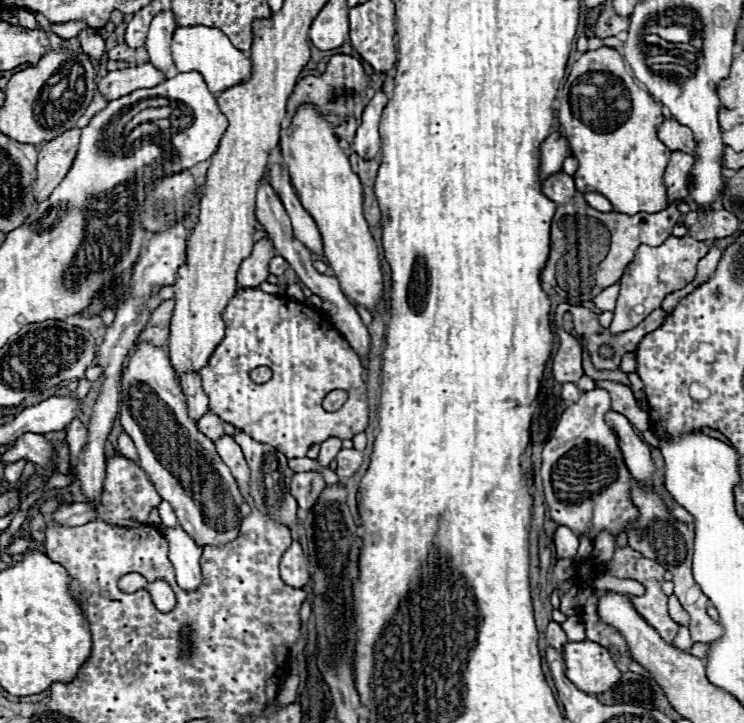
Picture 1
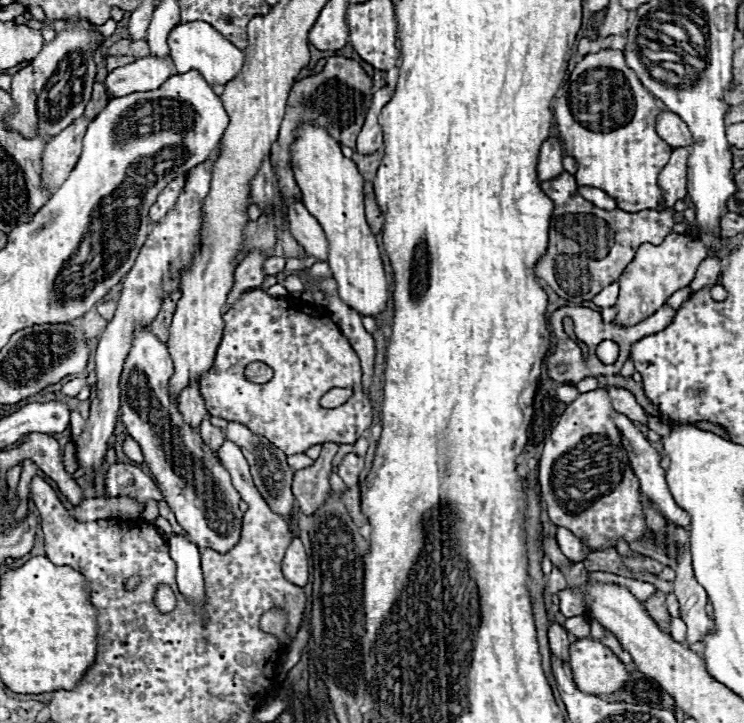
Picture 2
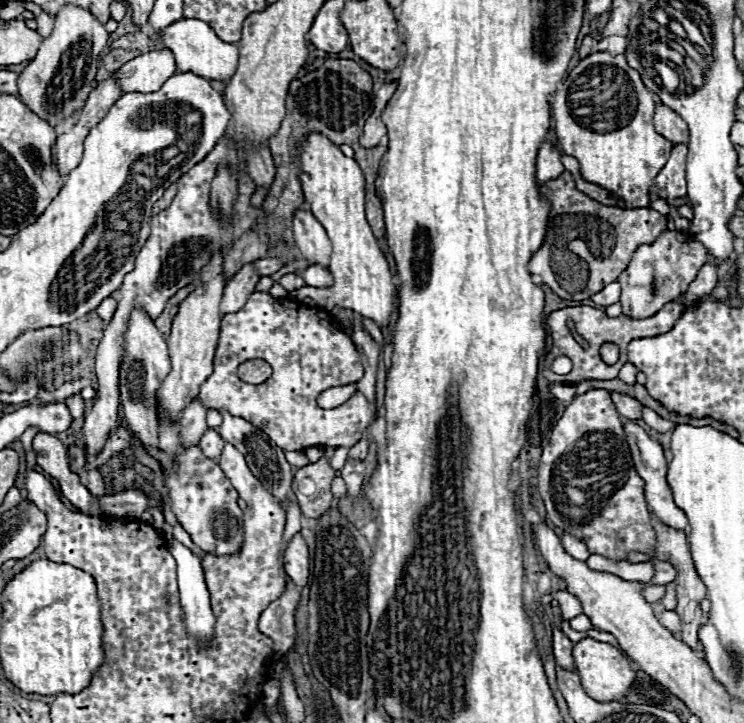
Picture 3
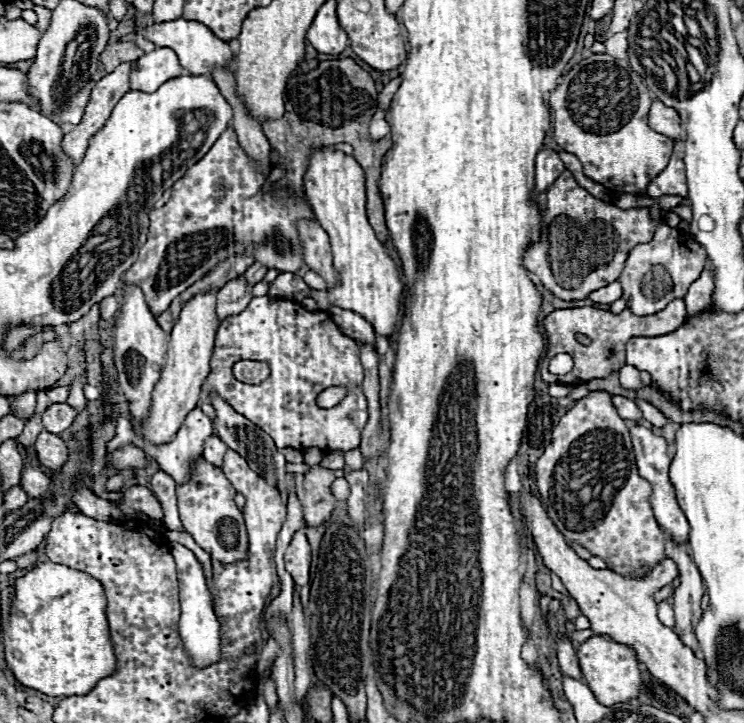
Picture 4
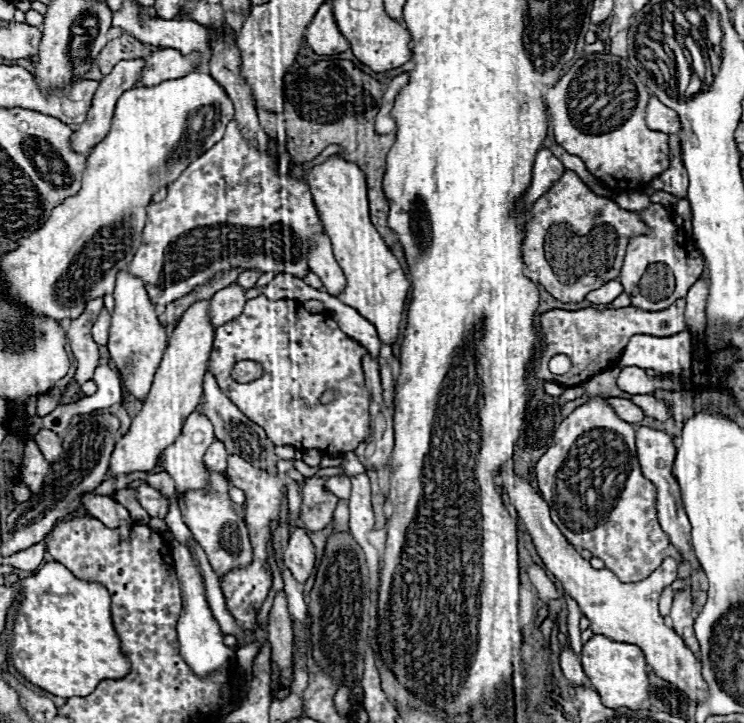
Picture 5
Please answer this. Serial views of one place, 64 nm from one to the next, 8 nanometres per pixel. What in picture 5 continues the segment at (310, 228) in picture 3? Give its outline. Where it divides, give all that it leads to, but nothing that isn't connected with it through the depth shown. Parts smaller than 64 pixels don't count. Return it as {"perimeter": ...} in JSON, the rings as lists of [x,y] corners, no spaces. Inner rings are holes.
{"perimeter":[[[316,236],[312,240],[312,250],[308,254],[308,266],[314,274],[320,276],[328,294],[338,294],[346,288],[346,278],[342,268],[338,266],[328,236]]]}

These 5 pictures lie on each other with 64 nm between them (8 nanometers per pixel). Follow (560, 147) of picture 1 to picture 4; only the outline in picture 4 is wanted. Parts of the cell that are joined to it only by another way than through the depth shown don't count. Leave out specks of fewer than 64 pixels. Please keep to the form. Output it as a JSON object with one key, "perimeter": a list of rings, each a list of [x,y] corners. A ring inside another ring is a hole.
{"perimeter":[[[542,148],[536,156],[536,186],[534,186],[534,194],[544,192],[562,172],[564,172],[564,164],[558,158],[558,154],[550,148]]]}

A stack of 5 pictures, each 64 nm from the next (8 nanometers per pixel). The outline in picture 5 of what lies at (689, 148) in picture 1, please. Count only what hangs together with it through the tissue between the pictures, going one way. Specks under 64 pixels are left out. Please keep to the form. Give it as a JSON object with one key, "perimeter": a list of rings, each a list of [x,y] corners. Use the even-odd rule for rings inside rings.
{"perimeter":[[[650,96],[650,100],[648,100],[646,124],[650,130],[664,132],[664,134],[676,134],[682,128],[678,122],[678,114],[674,110],[666,108],[656,96]]]}

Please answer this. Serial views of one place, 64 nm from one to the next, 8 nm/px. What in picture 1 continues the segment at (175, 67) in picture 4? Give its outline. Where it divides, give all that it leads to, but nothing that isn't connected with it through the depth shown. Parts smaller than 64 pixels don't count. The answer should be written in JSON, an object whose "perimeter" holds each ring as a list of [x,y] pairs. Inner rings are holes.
{"perimeter":[[[144,62],[144,64],[132,66],[132,68],[108,72],[104,78],[98,80],[98,90],[108,100],[116,100],[116,98],[122,98],[140,88],[154,88],[154,86],[162,84],[164,80],[166,80],[166,76],[162,70],[154,68],[154,64],[150,64],[150,62]]]}

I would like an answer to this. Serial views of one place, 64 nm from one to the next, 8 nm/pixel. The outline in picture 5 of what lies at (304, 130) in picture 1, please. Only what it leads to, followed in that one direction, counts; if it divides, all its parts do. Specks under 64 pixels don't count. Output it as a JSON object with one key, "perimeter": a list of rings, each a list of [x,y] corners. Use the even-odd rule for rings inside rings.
{"perimeter":[[[332,156],[324,164],[310,168],[306,180],[310,184],[310,192],[314,196],[314,204],[318,208],[324,230],[332,240],[334,256],[346,274],[348,286],[342,294],[338,294],[338,298],[344,304],[356,308],[368,322],[372,322],[378,330],[380,340],[392,346],[398,340],[398,330],[412,284],[370,222],[364,172],[356,164]]]}

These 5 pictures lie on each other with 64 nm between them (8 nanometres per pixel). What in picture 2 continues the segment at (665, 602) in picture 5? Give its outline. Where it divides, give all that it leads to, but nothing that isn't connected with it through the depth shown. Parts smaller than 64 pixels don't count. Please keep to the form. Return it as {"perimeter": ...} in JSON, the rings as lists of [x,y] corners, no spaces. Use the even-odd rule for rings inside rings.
{"perimeter":[[[670,618],[670,634],[676,642],[686,640],[686,624],[680,618]]]}

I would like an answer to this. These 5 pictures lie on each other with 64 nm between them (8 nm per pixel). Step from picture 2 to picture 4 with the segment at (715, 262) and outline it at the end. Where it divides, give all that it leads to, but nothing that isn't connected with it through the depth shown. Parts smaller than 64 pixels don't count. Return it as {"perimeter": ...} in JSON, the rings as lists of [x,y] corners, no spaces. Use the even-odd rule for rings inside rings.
{"perimeter":[[[704,270],[704,272],[700,274],[700,278],[688,288],[688,294],[684,296],[688,316],[698,316],[698,314],[702,314],[704,310],[710,308],[712,290],[714,290],[712,272],[710,272],[710,270]]]}

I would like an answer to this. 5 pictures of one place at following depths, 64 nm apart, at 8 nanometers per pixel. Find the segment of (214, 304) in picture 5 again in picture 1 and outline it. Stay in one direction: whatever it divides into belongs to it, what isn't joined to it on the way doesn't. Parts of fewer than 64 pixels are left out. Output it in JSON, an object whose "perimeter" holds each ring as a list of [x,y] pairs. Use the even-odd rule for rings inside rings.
{"perimeter":[[[260,240],[254,244],[252,254],[240,264],[238,288],[256,288],[268,278],[268,262],[274,256],[274,246],[270,240]]]}

